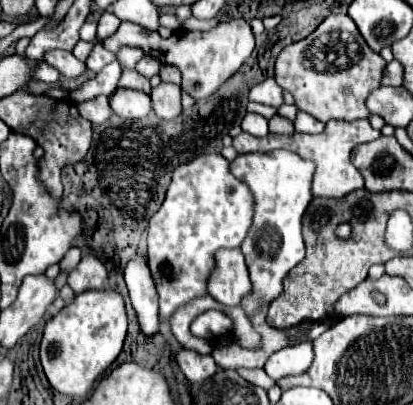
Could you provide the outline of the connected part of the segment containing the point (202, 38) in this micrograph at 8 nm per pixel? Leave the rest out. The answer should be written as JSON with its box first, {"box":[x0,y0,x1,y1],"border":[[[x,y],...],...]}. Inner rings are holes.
{"box":[101,18,255,100],"border":[[[241,18],[229,20],[229,22],[219,22],[219,26],[209,32],[177,30],[167,40],[163,40],[159,36],[159,32],[139,28],[137,24],[131,24],[131,22],[121,22],[119,30],[115,34],[111,34],[109,38],[101,40],[101,44],[115,54],[123,46],[133,46],[133,48],[143,50],[143,54],[153,56],[161,64],[175,66],[183,76],[183,84],[181,84],[183,92],[187,92],[195,100],[203,100],[203,98],[209,98],[213,92],[217,92],[217,88],[243,66],[243,62],[253,52],[255,38],[253,38],[249,22],[241,20]]]}

